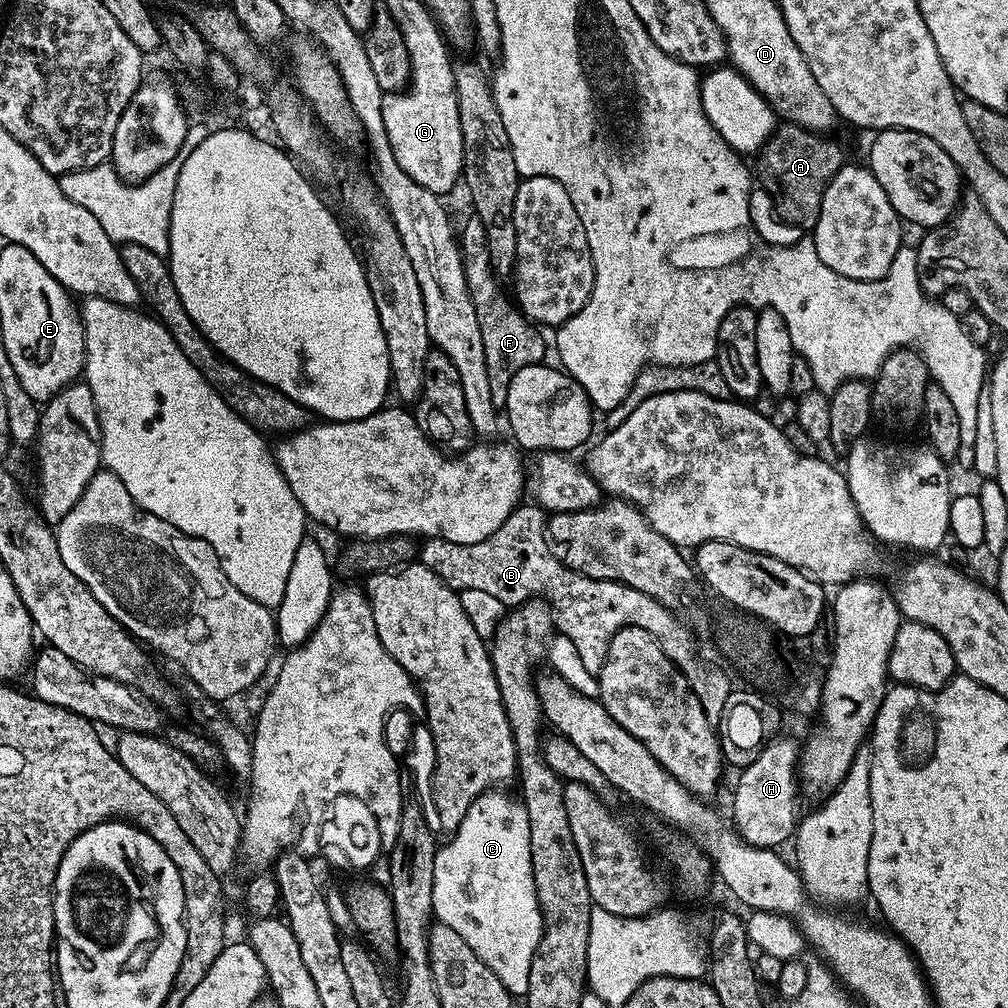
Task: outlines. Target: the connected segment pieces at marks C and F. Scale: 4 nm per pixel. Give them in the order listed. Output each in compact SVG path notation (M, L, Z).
M489 790L482 793L478 799L466 810L466 818L451 833L452 841L449 844L441 843L436 849L434 858L434 898L432 899L432 914L439 923L450 926L450 930L455 930L457 934L462 934L462 939L466 941L466 946L478 954L478 958L500 979L502 986L513 998L524 998L528 995L530 986L530 962L538 950L538 942L544 933L544 919L540 913L540 903L538 894L534 886L534 870L532 869L532 855L530 854L530 826L528 825L528 815L523 803L515 795L507 796L504 790Z
M475 214L469 215L464 229L462 227L459 229L458 243L460 257L464 260L466 286L470 290L470 298L474 302L474 314L478 314L478 326L482 329L482 346L486 346L486 374L490 374L490 395L494 398L494 406L500 410L503 409L506 402L506 394L510 394L510 382L514 378L514 374L518 374L518 370L522 370L522 366L539 364L545 359L544 340L540 337L541 329L520 311L509 293L508 297L500 289L501 281L490 266L490 246L486 244L486 230L482 228L482 222Z

